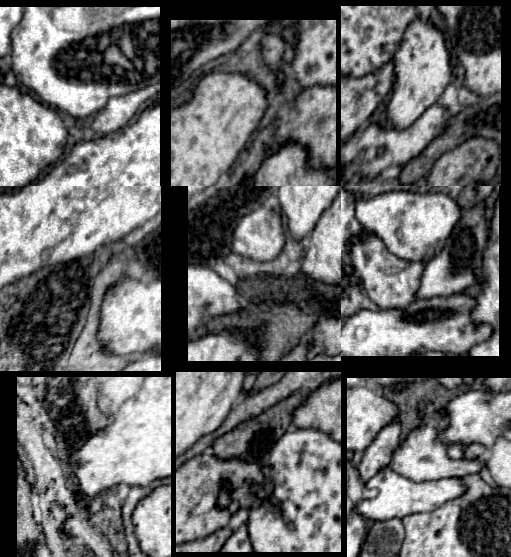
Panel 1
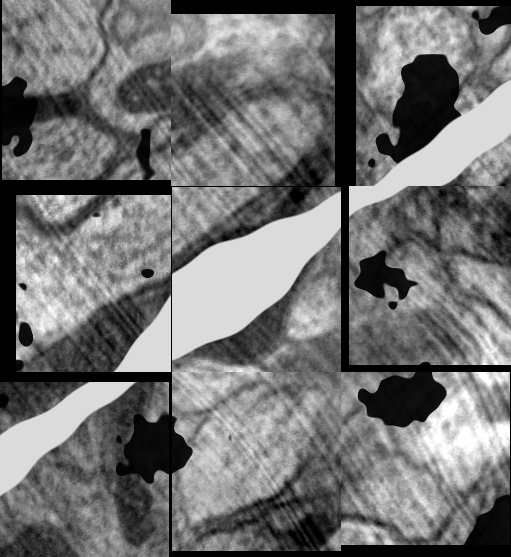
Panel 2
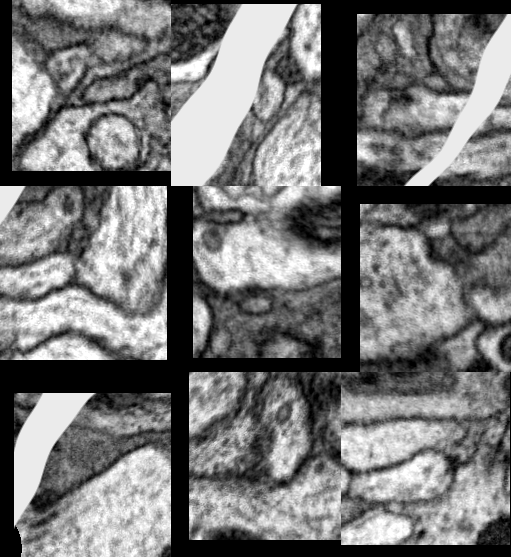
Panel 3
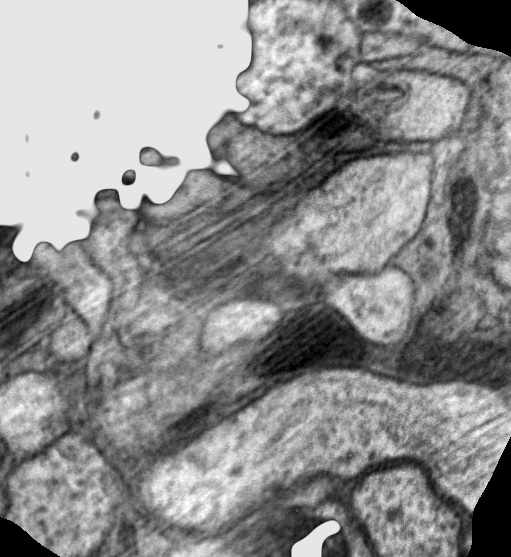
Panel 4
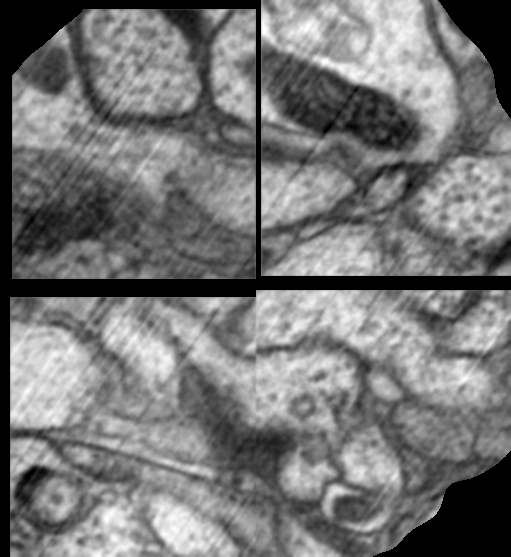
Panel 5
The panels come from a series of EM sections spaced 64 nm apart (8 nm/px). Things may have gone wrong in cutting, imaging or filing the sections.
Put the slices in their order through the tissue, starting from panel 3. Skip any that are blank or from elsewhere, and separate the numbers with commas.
3, 5, 1, 2, 4

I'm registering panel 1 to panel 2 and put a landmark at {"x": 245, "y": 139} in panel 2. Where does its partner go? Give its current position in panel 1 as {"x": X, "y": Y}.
{"x": 206, "y": 111}

